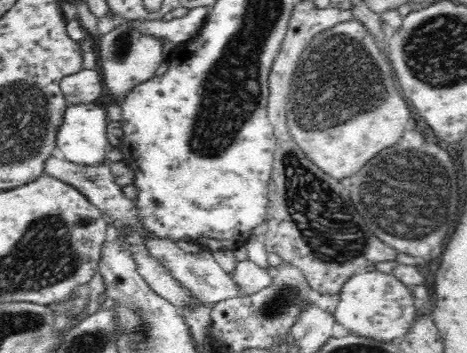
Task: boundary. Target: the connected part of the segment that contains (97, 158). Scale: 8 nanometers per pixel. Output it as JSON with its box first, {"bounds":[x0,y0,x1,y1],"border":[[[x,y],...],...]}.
{"bounds":[57,103,107,165],"border":[[[94,103],[69,104],[66,108],[63,124],[57,132],[57,146],[65,159],[75,164],[100,165],[105,162],[107,148],[106,110]]]}

